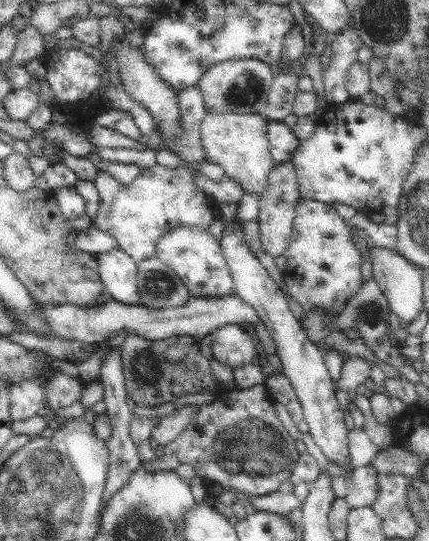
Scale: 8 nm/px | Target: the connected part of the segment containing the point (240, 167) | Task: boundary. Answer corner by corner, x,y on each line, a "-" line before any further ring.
206,113
201,124
201,143
206,153
207,162
219,164
224,170
224,177
239,187
241,194
251,194
258,202
268,188
270,172
274,161
269,151
265,130
266,118
261,114
226,113
218,116

